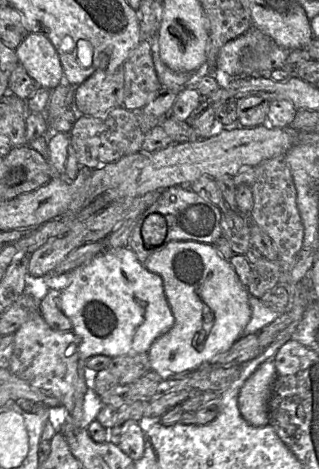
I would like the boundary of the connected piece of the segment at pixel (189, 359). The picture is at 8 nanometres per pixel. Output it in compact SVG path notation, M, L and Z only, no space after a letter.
M170 241L154 252L145 267L163 279L166 299L175 318L173 327L156 339L148 352L151 371L190 372L200 369L218 354L228 351L238 341L251 319L249 293L241 283L229 260L224 259L212 244L196 241Z

